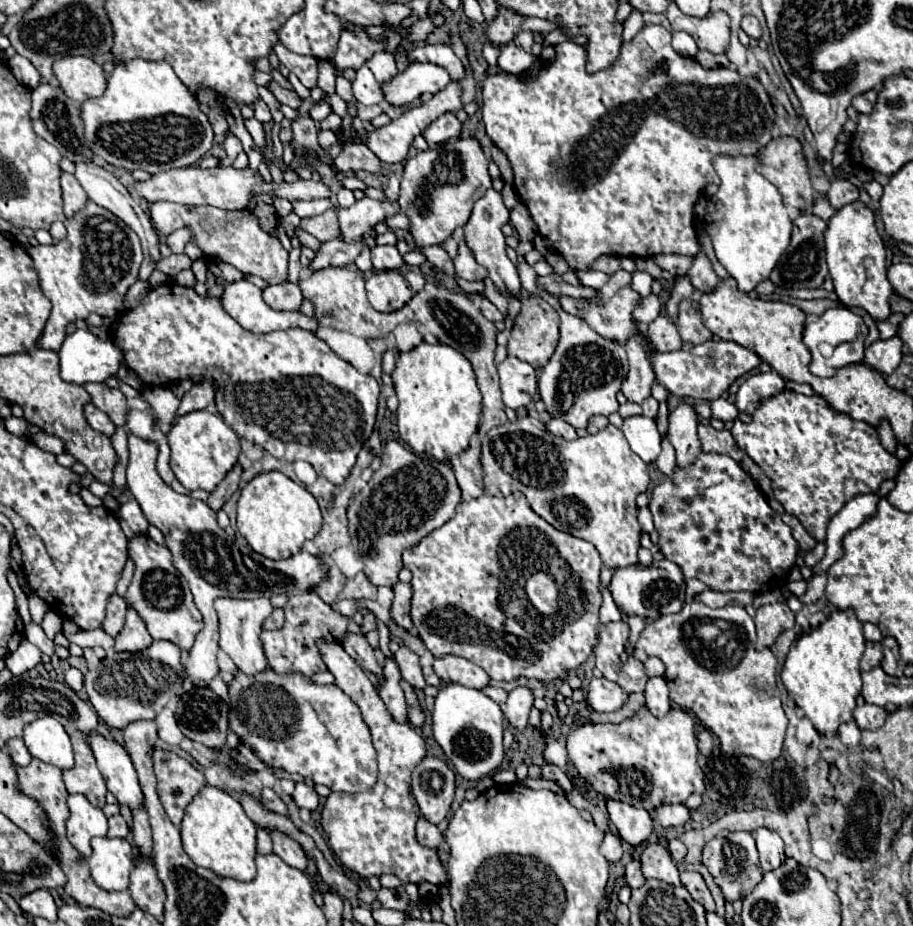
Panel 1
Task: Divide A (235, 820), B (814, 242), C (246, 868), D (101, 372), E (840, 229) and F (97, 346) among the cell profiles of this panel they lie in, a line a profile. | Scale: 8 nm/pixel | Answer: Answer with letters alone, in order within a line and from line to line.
A C
B
D F
E

